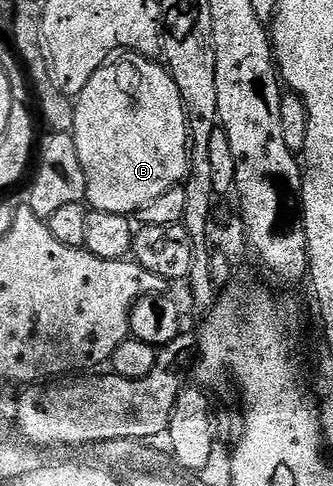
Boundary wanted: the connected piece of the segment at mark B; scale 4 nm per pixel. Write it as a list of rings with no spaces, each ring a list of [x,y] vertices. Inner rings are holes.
[[[124,54],[98,69],[74,100],[71,131],[78,146],[78,162],[86,174],[87,203],[97,212],[131,217],[160,200],[188,175],[188,131],[182,94],[163,63],[147,56]]]

